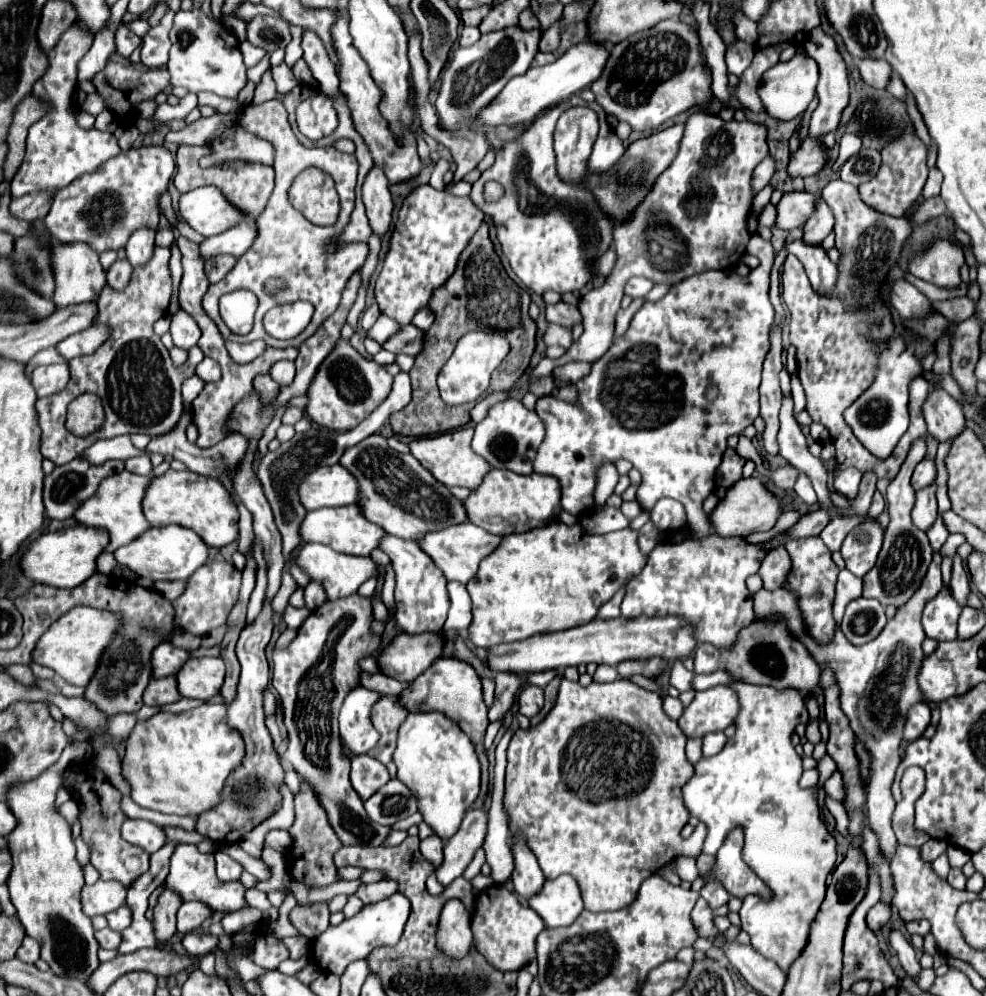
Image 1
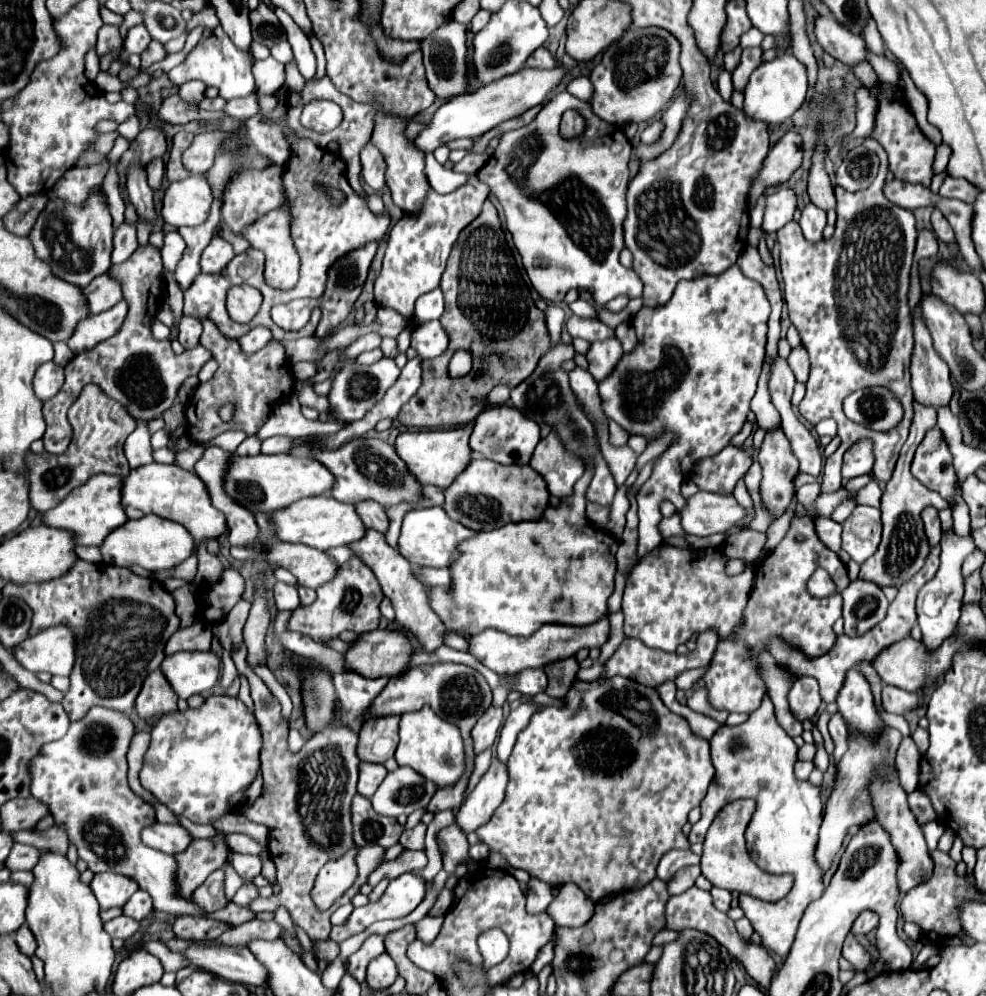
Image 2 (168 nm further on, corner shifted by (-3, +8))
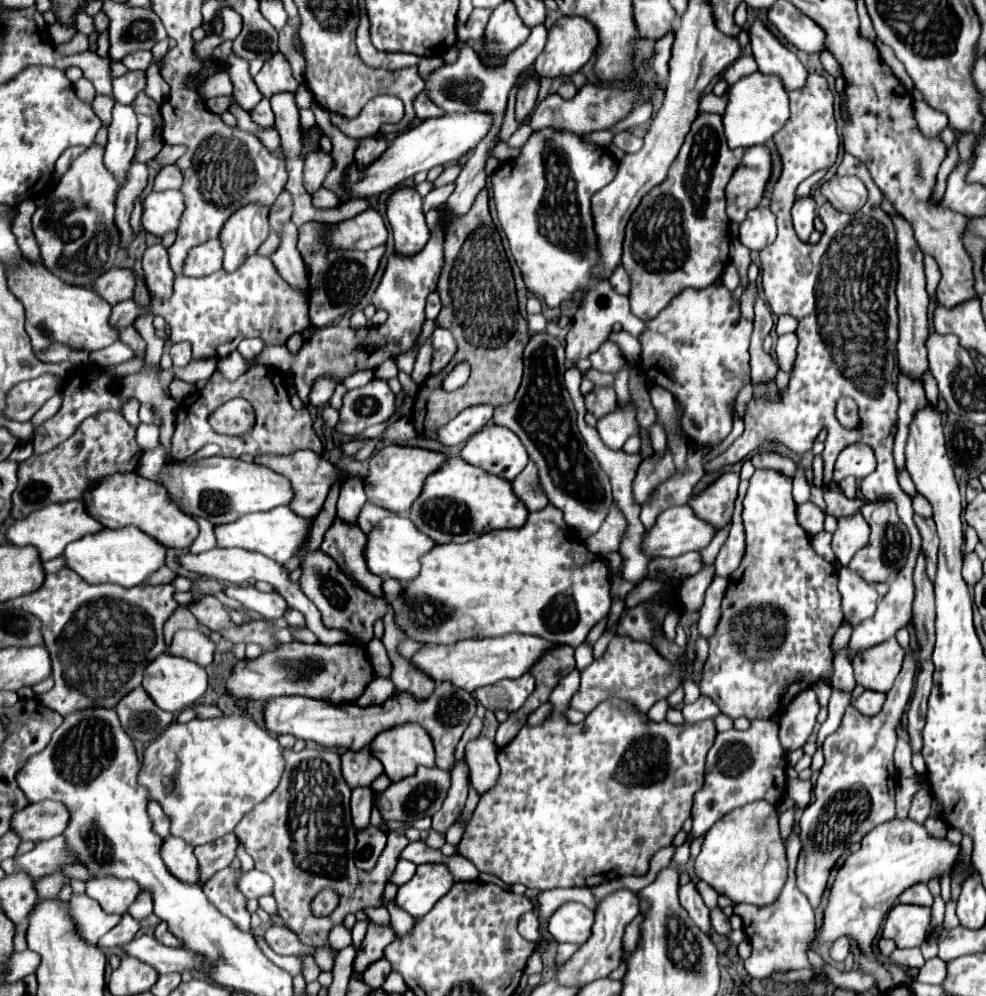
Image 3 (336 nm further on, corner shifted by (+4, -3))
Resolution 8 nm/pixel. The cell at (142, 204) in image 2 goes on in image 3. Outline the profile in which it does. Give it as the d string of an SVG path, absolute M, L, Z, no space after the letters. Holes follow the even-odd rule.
M116 104L112 110L112 124L108 128L108 144L104 152L104 166L116 176L118 190L124 186L128 178L128 168L132 166L132 158L136 152L136 130L138 120L132 106Z

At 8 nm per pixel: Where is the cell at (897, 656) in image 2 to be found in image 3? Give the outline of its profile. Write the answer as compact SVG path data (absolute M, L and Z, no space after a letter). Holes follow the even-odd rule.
M890 638L874 648L858 652L852 658L854 678L866 690L888 692L902 668L902 660L902 646L896 642L896 638Z

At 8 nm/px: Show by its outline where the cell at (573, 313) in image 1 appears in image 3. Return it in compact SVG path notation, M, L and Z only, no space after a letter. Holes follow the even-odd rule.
M606 340L606 342L600 346L600 350L592 352L590 362L592 362L592 368L594 368L594 370L614 374L614 372L618 372L618 370L622 368L624 358L622 358L620 348L618 348L614 342Z

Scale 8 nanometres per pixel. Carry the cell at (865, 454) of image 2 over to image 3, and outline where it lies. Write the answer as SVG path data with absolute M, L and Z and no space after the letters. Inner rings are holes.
M850 444L846 446L834 466L834 482L844 480L846 476L854 476L862 480L876 468L876 458L868 444Z

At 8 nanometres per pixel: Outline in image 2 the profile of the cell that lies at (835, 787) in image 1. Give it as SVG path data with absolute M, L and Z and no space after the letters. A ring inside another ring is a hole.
M837 711L831 721L829 721L829 733L831 733L831 739L835 743L835 749L833 749L833 761L837 763L839 757L847 751L847 725L845 725L845 719L841 717L841 713Z

